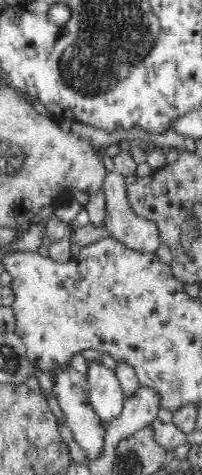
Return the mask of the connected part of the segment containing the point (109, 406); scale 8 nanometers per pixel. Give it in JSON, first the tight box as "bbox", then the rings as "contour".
{"bbox":[86,362,125,423],"contour":[[[86,362],[90,405],[100,420],[110,423],[122,413],[125,399],[123,389],[112,369],[104,366],[102,362]]]}

